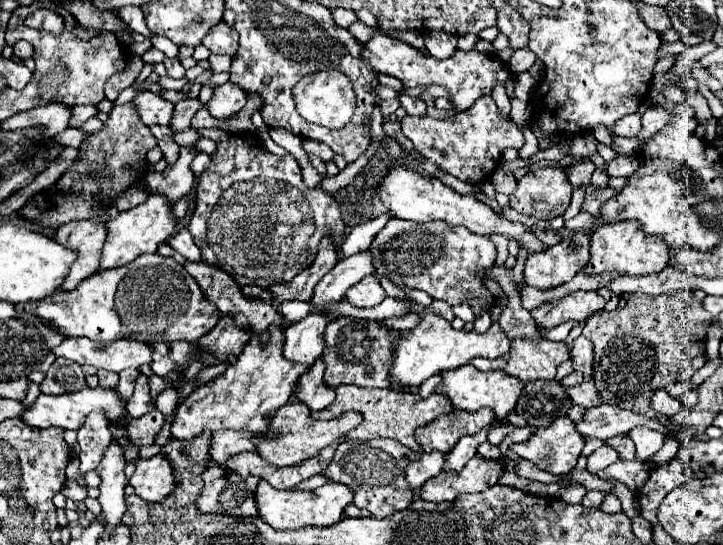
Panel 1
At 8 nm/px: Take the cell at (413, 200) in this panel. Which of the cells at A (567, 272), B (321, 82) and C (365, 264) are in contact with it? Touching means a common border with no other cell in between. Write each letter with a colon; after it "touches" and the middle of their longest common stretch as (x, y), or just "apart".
A: touches (538, 252)
B: apart
C: apart

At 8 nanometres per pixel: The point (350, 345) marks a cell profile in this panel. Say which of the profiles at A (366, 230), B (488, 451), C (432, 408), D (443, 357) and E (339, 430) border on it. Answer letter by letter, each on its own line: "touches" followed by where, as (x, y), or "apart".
A: apart
B: apart
C: touches (360, 386)
D: touches (391, 360)
E: apart

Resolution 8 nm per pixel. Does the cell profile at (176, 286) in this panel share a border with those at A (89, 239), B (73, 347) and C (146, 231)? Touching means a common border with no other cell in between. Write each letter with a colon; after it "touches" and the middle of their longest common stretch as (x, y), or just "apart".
A: touches (77, 284)
B: touches (89, 338)
C: touches (127, 263)

